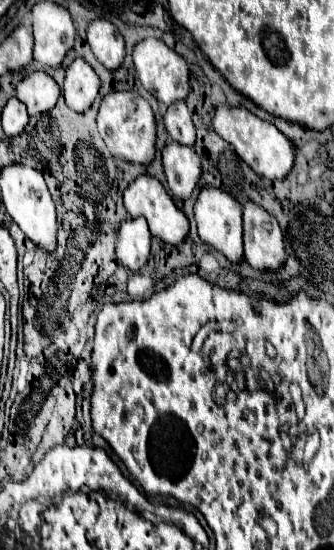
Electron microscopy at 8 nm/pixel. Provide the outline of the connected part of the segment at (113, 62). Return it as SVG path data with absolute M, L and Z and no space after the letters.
M103 18L93 20L87 28L87 44L107 70L117 70L121 66L125 58L125 42L111 22Z

